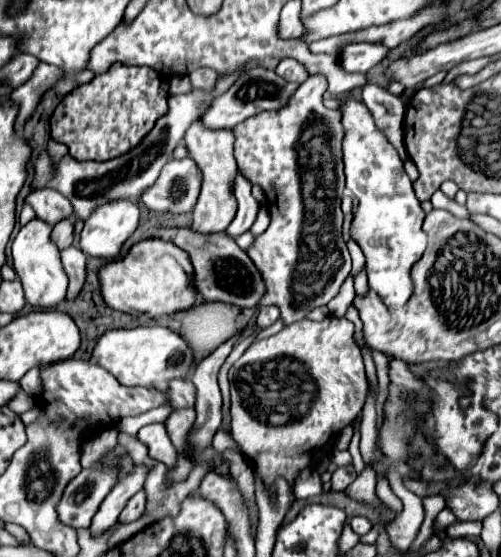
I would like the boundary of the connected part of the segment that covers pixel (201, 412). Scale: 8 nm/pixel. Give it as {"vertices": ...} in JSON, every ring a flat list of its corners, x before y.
{"vertices":[[237,331,221,347,217,347,215,353,205,357,191,377,197,391,195,411,199,431,195,431,195,439,199,439,199,443,211,443,215,431,221,427,221,391,217,387,217,373,229,357,235,343,241,339,241,333,243,331]]}

